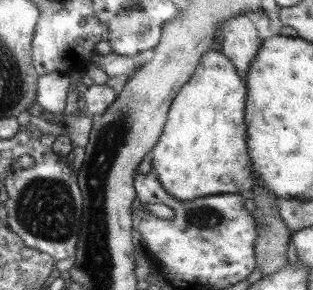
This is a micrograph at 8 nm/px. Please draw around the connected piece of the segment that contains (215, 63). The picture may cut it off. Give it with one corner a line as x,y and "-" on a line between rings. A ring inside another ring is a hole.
212,50
205,52
201,58
199,58
196,70
193,71
189,81
177,92
175,99
171,102
166,114
166,123
163,125
162,133
159,135
155,146
150,149
150,153
153,155
151,156
151,170
155,172
155,176
157,176
157,180
159,180
161,184
161,188
163,188
169,196
173,196
173,198
177,198
177,200
193,200
193,198
213,196
215,194
237,194
247,192
247,190
253,188
253,174
247,153
247,134
244,118
245,98
246,84
242,82
242,78
237,76
237,71
233,67
233,64
217,51

